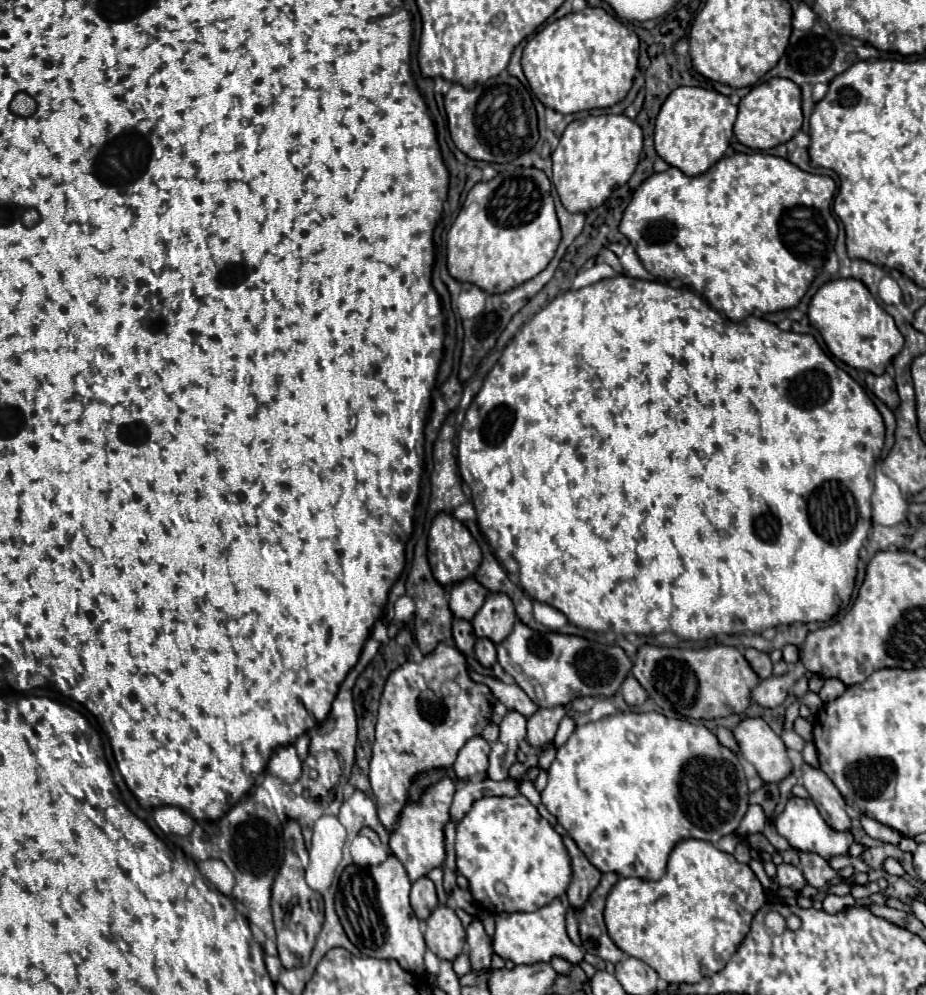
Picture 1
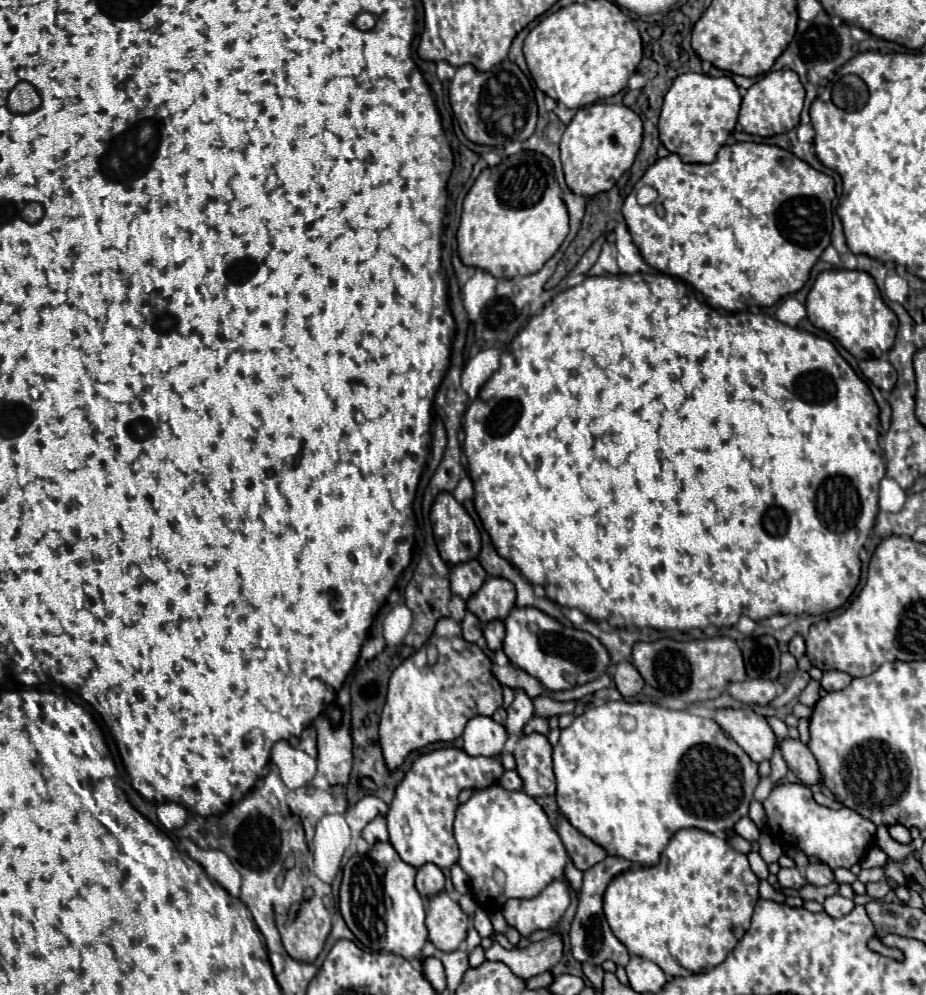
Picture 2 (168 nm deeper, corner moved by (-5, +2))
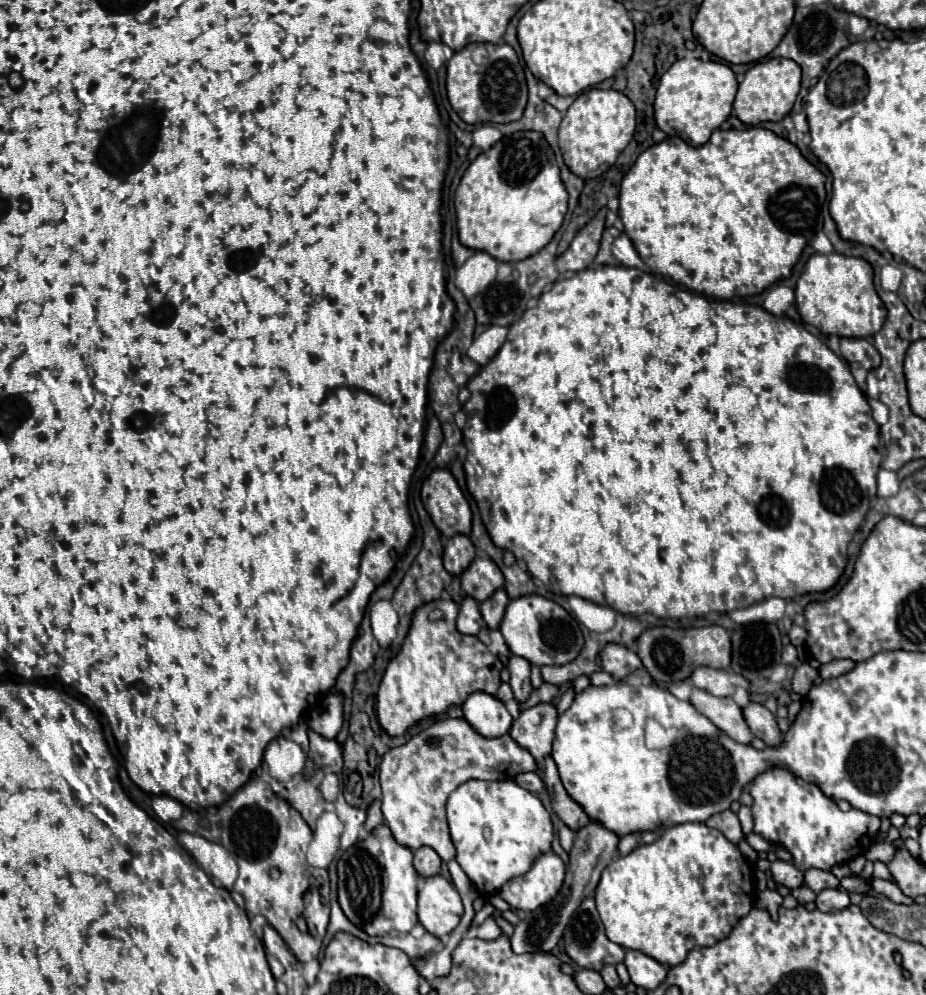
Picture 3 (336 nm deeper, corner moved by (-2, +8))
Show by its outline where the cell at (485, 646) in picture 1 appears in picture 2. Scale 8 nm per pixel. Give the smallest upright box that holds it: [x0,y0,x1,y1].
[483,621,505,651]

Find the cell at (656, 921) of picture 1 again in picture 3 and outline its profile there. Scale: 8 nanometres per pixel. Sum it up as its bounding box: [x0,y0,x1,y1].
[594,823,754,965]

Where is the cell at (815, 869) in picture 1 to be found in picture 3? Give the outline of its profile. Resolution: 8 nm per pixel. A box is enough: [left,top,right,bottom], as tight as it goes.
[804,869,838,893]

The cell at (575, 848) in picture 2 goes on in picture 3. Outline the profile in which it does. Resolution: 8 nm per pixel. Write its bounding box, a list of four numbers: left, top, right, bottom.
[544,755,588,829]

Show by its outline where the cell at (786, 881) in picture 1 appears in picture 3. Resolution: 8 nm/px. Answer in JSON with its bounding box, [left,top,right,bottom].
[770,859,804,889]

